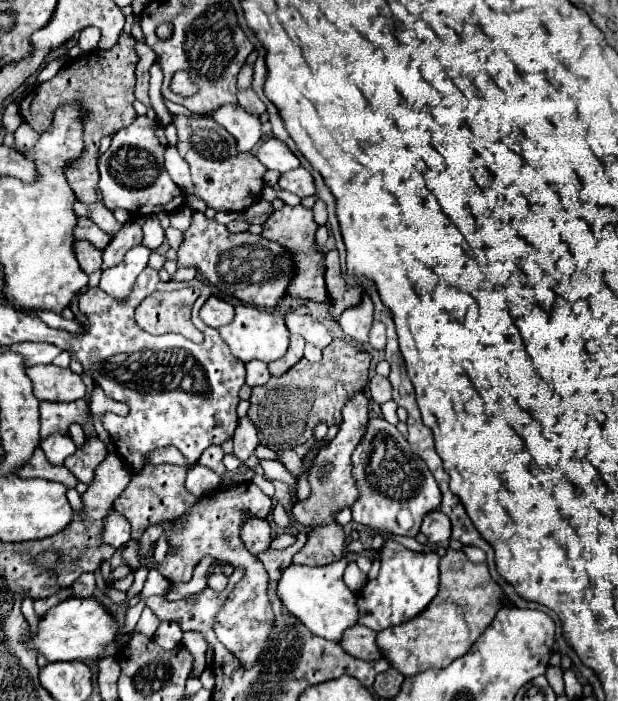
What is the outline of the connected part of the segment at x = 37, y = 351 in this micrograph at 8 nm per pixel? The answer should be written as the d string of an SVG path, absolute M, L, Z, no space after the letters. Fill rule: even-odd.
M18 342L12 346L4 346L2 350L12 350L24 356L26 366L36 366L36 364L50 364L62 350L54 344L46 344L46 342Z

